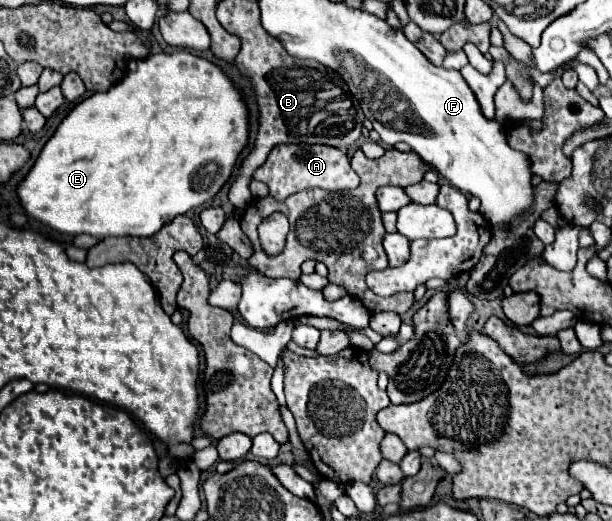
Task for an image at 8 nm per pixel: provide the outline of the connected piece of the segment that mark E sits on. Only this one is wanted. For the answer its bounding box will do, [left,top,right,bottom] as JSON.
[17,50,249,240]

